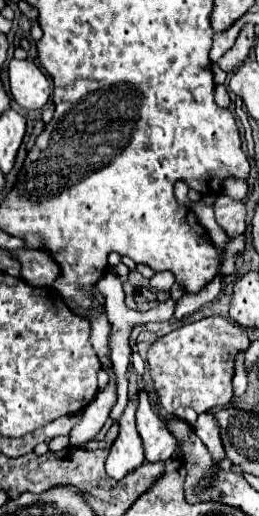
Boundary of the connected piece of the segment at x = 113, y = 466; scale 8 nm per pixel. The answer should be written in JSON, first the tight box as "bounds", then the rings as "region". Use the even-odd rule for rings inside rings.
{"bounds":[105,395,145,479],"region":[[[133,395],[119,419],[119,435],[109,449],[109,457],[105,461],[107,475],[113,479],[125,477],[131,469],[145,461],[143,443],[135,429],[135,409],[139,403],[139,395]]]}

